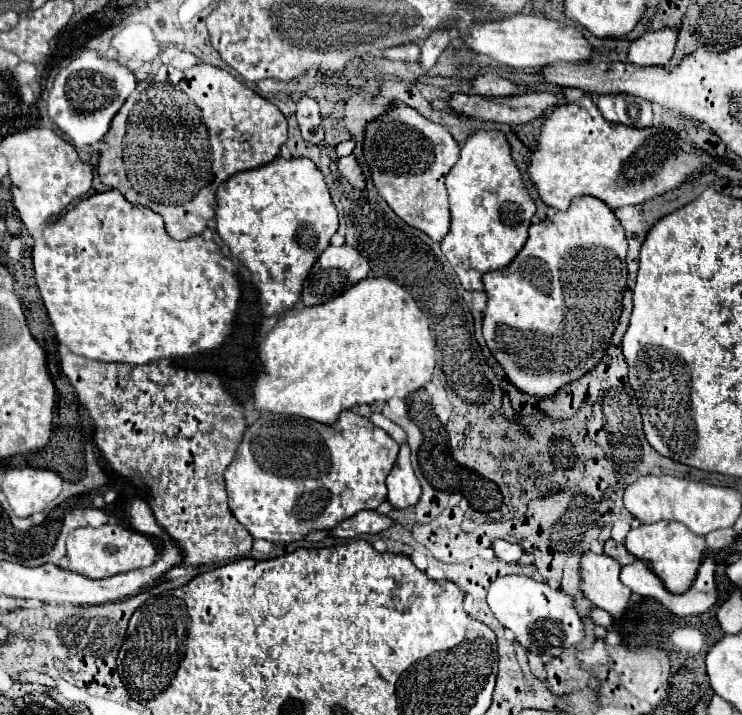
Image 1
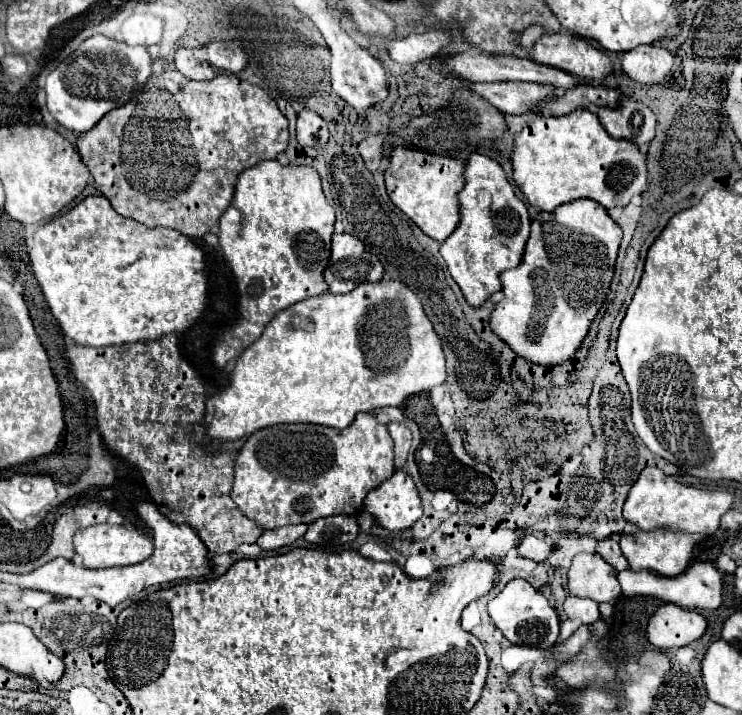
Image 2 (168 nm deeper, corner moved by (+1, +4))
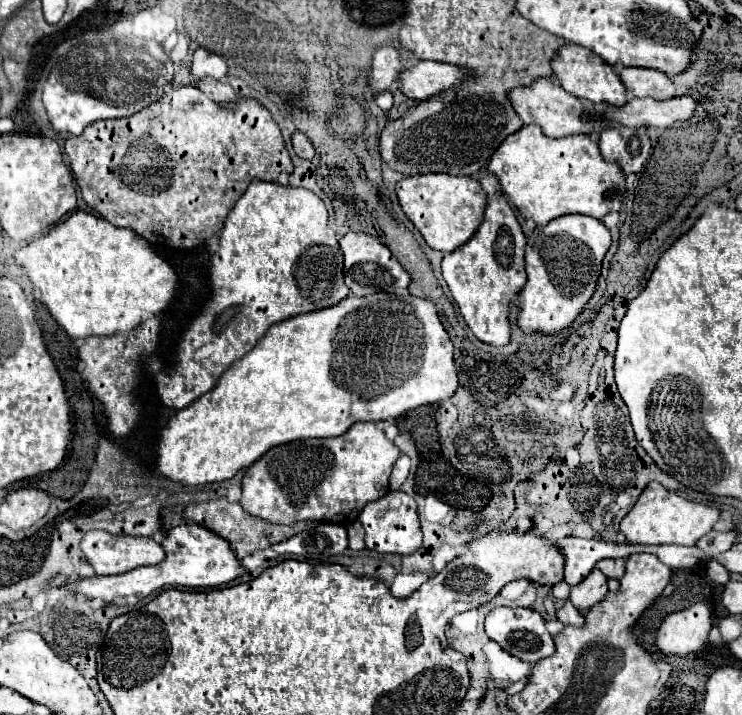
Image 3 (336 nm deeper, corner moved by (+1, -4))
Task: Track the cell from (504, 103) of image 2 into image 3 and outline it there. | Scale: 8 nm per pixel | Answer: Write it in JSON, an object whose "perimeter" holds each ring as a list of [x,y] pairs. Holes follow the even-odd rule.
{"perimeter":[[[537,78],[527,88],[515,88],[509,92],[509,98],[513,102],[515,112],[525,124],[537,124],[545,136],[561,138],[567,134],[587,134],[593,140],[599,140],[599,134],[609,126],[605,122],[605,106],[591,104],[587,100],[581,100],[569,92],[565,92],[557,82],[549,78]]]}

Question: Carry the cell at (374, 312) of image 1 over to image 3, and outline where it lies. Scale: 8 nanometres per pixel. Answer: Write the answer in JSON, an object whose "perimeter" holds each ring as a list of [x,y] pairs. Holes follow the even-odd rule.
{"perimeter":[[[377,292],[371,296],[347,296],[345,300],[341,300],[339,304],[319,310],[319,312],[309,312],[309,314],[301,314],[289,320],[283,320],[279,324],[273,324],[267,334],[257,342],[257,346],[247,352],[243,358],[239,358],[237,362],[233,362],[219,378],[219,382],[215,384],[213,390],[209,390],[207,394],[203,394],[201,398],[197,398],[195,402],[191,402],[187,408],[179,410],[169,422],[167,426],[161,430],[161,434],[157,436],[157,444],[155,444],[155,472],[161,478],[173,480],[181,486],[201,486],[201,484],[213,484],[213,482],[223,482],[223,480],[231,480],[239,470],[249,468],[255,460],[259,460],[269,448],[273,446],[281,446],[285,442],[295,442],[295,440],[305,440],[305,438],[331,438],[331,436],[341,436],[347,432],[347,428],[355,422],[361,420],[371,420],[371,422],[379,422],[379,420],[387,420],[387,418],[397,418],[417,406],[423,404],[435,404],[441,400],[447,400],[455,394],[457,390],[457,372],[455,372],[455,362],[453,362],[453,344],[449,340],[447,330],[443,328],[437,308],[433,302],[423,300],[423,298],[415,298],[415,296],[389,296],[385,292]]]}

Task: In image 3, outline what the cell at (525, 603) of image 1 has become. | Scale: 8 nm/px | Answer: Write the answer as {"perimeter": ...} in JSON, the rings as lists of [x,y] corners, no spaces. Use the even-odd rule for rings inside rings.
{"perimeter":[[[495,608],[485,618],[485,632],[491,640],[495,640],[505,652],[523,660],[523,662],[537,662],[547,658],[555,652],[555,642],[545,628],[545,620],[531,608]]]}

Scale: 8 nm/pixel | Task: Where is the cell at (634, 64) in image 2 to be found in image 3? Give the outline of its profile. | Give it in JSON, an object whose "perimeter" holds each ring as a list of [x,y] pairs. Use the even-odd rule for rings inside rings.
{"perimeter":[[[623,68],[621,80],[633,92],[635,98],[649,96],[653,100],[669,100],[677,96],[673,82],[663,72],[657,72],[657,70]]]}

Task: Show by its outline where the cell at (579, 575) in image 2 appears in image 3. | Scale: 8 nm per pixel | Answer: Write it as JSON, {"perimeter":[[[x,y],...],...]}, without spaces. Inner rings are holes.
{"perimeter":[[[593,570],[581,584],[571,588],[571,602],[577,610],[589,610],[601,602],[607,594],[607,576],[601,570]]]}

